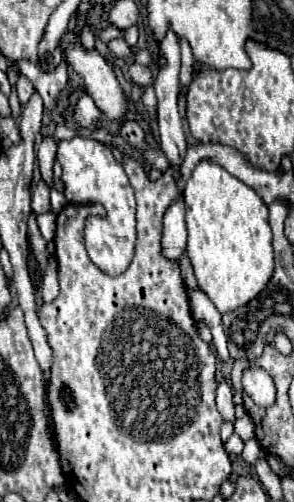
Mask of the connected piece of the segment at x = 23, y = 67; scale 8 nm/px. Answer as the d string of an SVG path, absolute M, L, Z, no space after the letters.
M63 56L63 62L57 66L55 72L45 72L43 68L39 68L37 64L29 62L29 60L21 60L17 62L17 70L19 74L27 76L29 80L33 80L35 88L39 90L43 102L45 102L45 108L53 108L61 90L65 90L67 86L67 64L65 64L65 56Z

